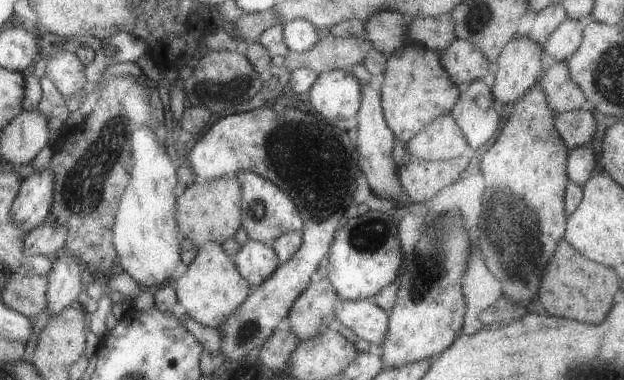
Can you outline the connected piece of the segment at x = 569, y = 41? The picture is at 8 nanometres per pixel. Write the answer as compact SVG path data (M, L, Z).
M569 16L549 36L543 48L545 52L557 62L566 61L578 48L582 41L582 34L590 18L578 21Z

